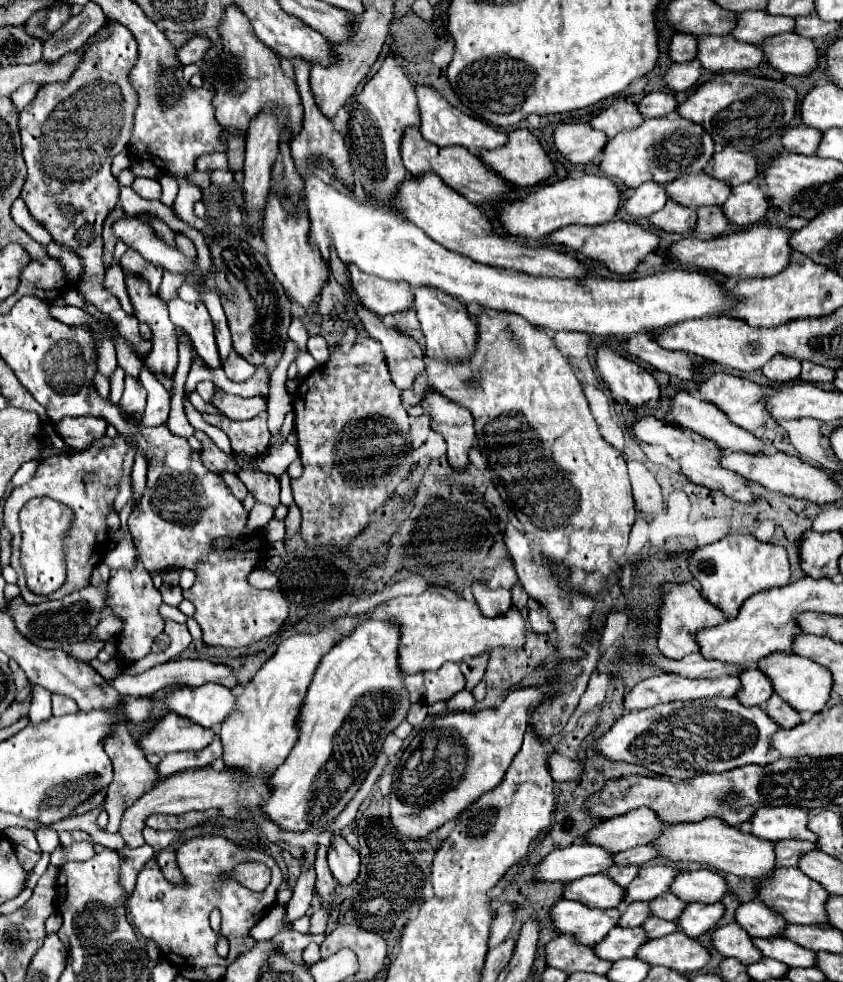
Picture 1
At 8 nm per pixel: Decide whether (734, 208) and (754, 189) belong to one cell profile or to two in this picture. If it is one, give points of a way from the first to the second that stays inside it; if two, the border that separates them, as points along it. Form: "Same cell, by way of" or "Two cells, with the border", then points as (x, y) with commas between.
Same cell, by way of (741, 195)

